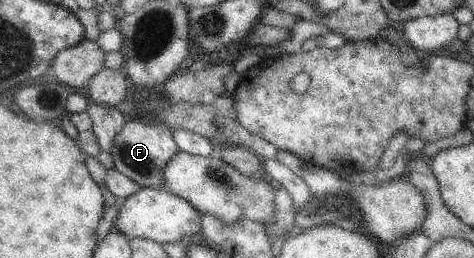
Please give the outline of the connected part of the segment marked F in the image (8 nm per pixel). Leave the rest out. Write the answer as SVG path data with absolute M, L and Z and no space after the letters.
M128 120L124 127L114 136L109 153L112 154L115 168L141 188L164 188L164 166L178 153L179 149L173 138L173 130L158 122Z

